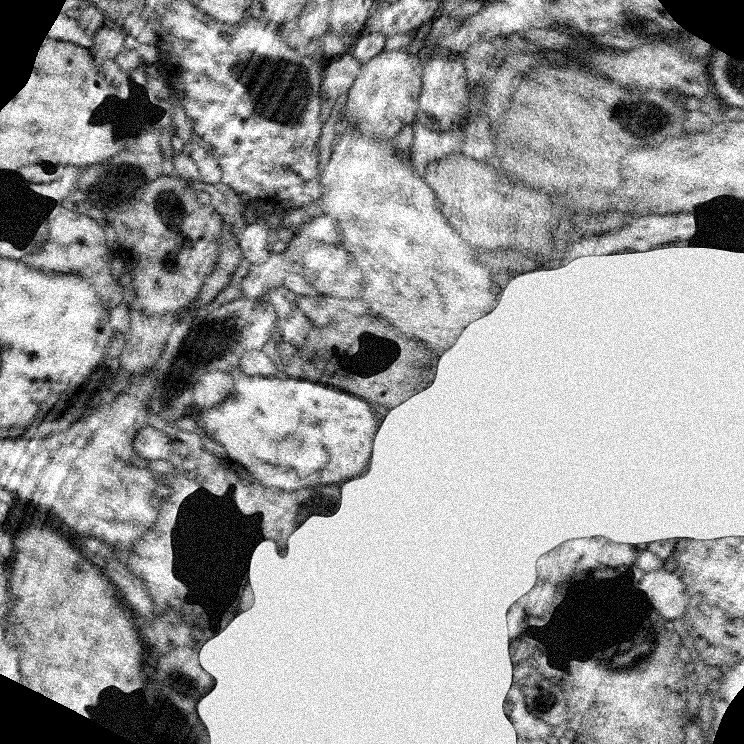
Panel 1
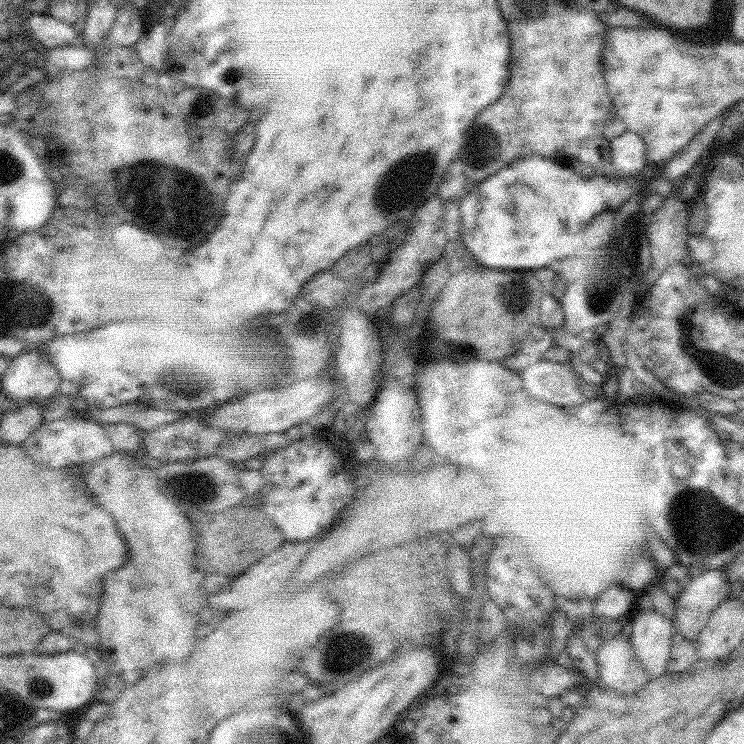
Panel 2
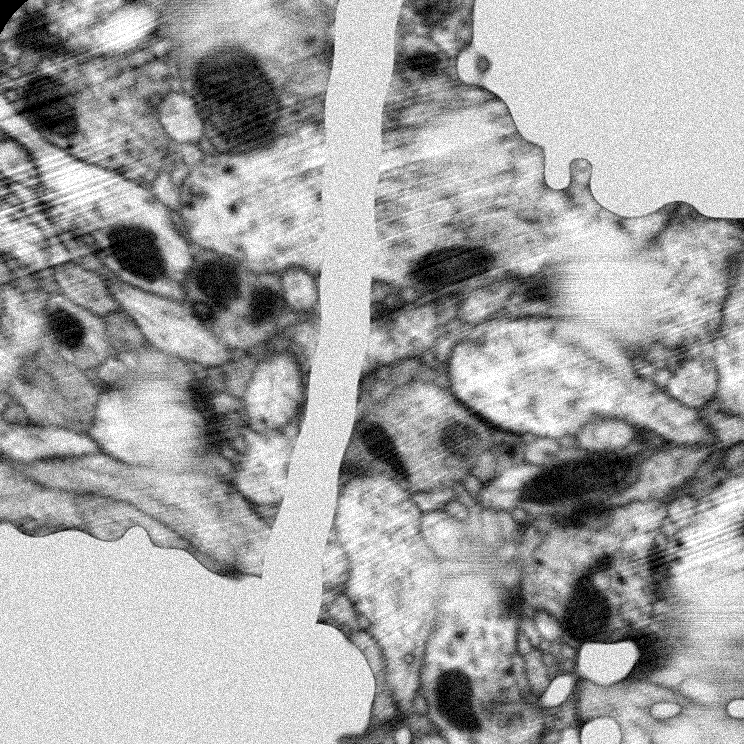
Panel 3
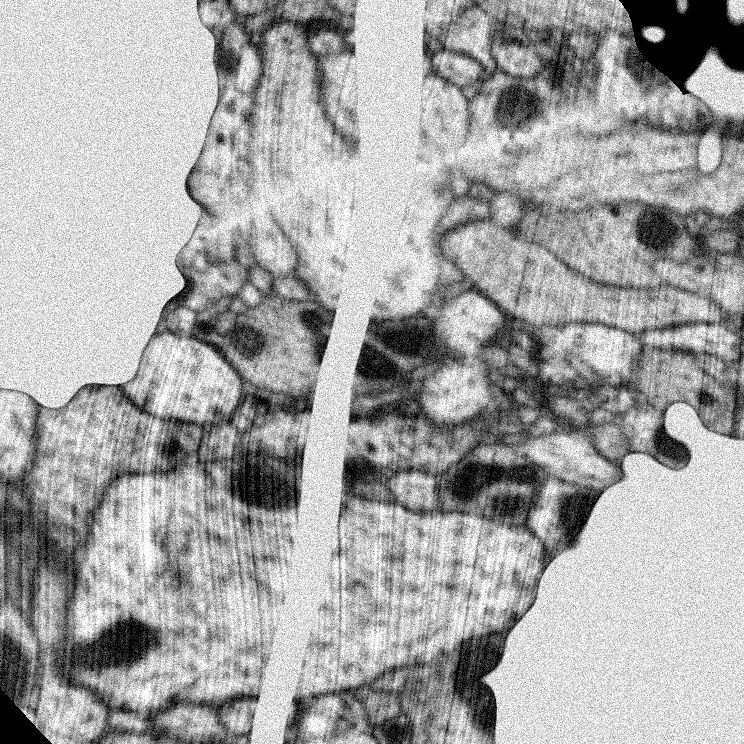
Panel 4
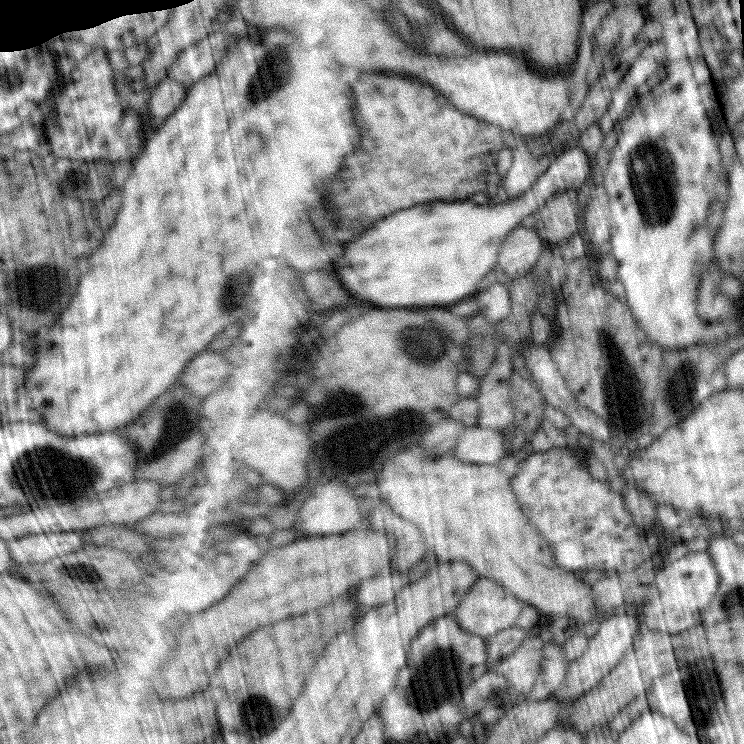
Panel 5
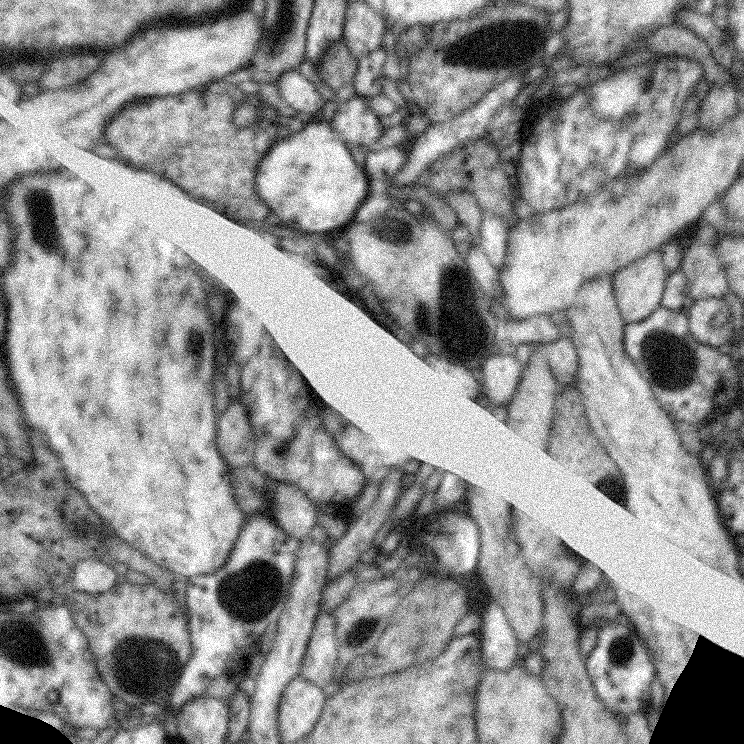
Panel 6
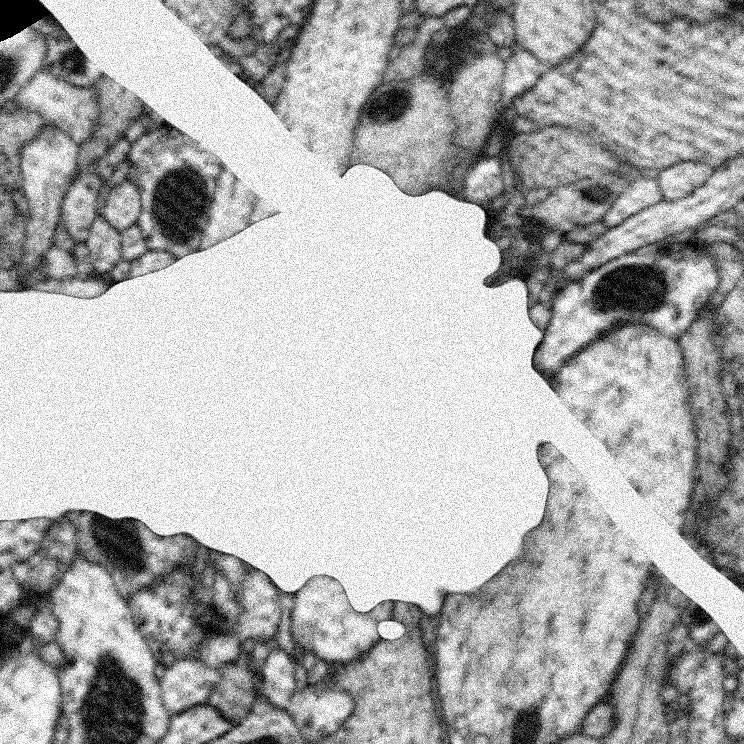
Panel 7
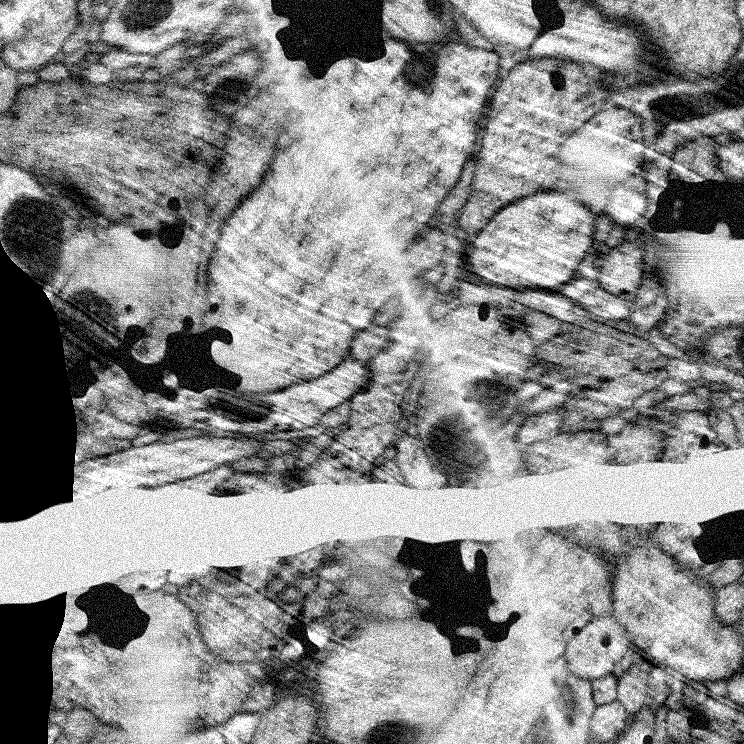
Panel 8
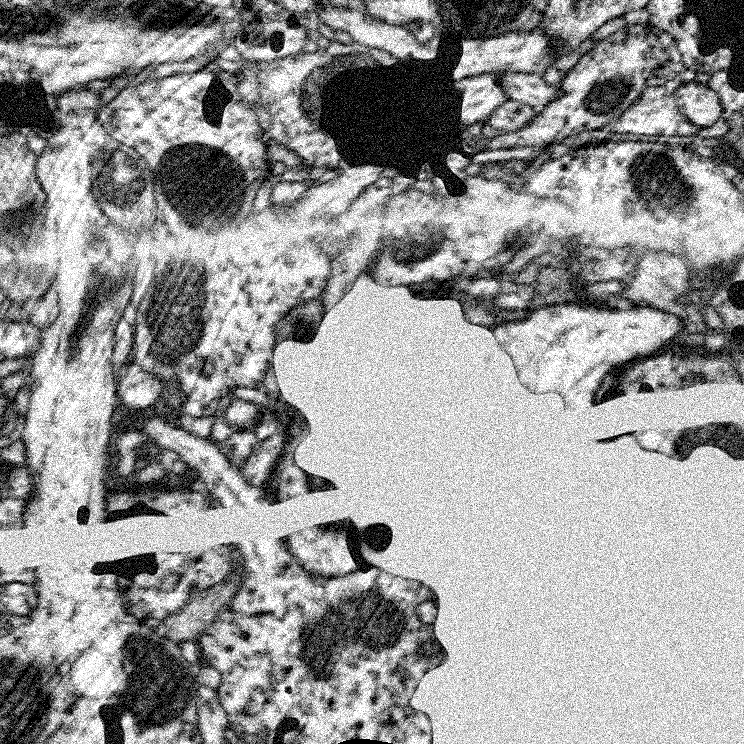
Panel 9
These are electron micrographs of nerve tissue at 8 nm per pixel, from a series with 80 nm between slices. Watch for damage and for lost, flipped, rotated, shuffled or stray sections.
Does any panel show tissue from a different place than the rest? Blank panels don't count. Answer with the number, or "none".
9

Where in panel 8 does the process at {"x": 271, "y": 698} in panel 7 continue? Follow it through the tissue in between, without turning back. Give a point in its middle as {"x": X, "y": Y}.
{"x": 627, "y": 203}

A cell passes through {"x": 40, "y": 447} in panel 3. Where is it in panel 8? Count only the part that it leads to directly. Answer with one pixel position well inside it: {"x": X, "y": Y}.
{"x": 238, "y": 733}

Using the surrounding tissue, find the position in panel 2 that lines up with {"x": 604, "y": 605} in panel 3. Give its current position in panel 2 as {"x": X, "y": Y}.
{"x": 720, "y": 352}

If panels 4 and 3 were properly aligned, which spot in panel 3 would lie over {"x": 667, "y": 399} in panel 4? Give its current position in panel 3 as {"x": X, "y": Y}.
{"x": 65, "y": 374}

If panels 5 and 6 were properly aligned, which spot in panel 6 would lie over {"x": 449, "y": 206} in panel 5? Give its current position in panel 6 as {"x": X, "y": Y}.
{"x": 273, "y": 151}

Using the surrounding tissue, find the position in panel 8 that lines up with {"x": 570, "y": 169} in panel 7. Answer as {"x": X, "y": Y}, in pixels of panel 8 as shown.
{"x": 238, "y": 612}

